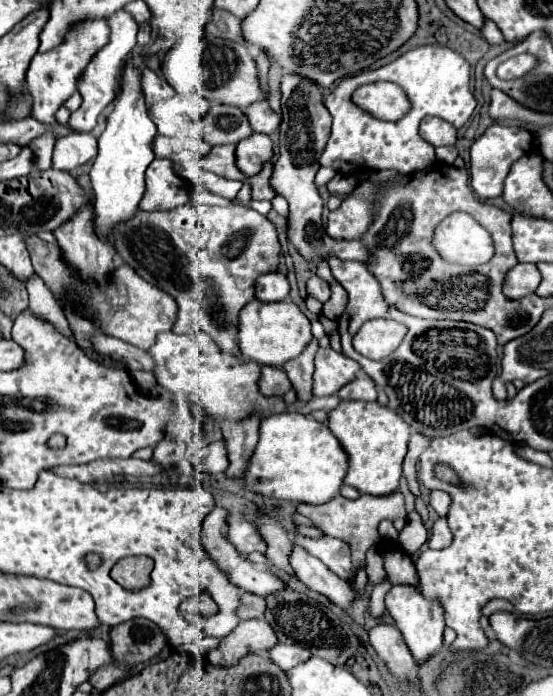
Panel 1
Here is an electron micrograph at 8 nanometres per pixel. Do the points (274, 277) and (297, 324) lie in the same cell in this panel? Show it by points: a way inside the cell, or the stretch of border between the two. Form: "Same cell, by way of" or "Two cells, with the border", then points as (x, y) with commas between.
Two cells, with the border (256, 297), (258, 298), (258, 301), (268, 303), (282, 302), (283, 300), (288, 299)

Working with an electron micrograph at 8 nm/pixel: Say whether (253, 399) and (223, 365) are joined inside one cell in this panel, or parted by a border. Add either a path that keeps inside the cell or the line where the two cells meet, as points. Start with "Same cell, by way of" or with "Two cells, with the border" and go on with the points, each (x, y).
Same cell, by way of (234, 389)

